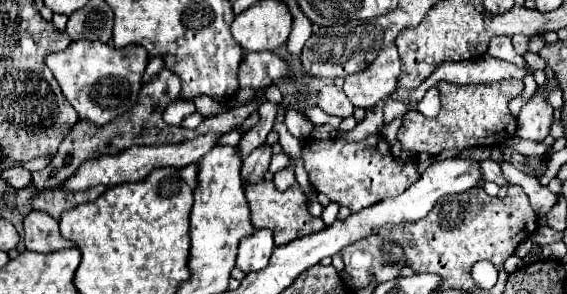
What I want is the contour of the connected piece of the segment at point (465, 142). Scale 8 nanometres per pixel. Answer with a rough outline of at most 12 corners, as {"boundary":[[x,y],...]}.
{"boundary":[[523,81],[439,83],[441,111],[410,110],[407,151],[495,147],[515,135]]}

